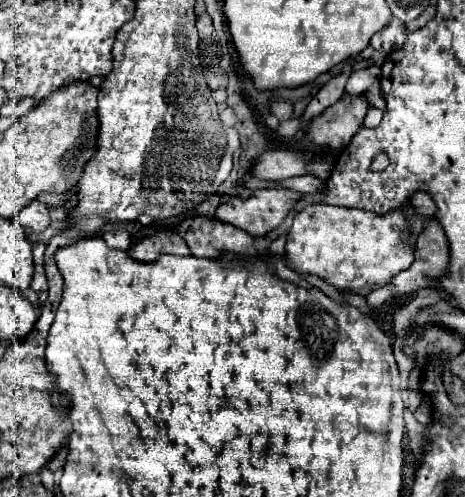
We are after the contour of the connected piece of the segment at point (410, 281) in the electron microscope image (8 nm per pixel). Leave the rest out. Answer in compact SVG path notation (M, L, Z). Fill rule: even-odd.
M430 218L430 220L426 222L426 230L418 236L416 254L414 254L414 256L416 256L414 264L412 264L408 270L402 270L402 272L390 282L390 286L382 286L382 288L378 288L378 290L374 290L374 292L370 292L370 294L366 296L366 302L368 302L370 308L382 306L384 300L386 300L388 296L392 296L392 294L400 294L400 296L402 296L402 294L416 292L416 290L420 290L420 288L428 288L430 284L434 284L434 280L436 280L440 274L444 274L446 264L448 264L448 242L446 242L446 238L444 238L442 226L440 226L434 218Z

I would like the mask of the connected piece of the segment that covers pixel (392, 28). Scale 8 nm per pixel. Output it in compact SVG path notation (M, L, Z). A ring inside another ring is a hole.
M394 18L390 22L390 26L382 30L382 48L384 48L384 52L400 50L404 46L406 38L408 38L408 32L406 32L404 24L398 18Z

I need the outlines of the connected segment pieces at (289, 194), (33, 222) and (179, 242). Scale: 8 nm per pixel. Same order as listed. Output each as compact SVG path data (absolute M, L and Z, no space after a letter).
M274 184L254 190L248 200L228 198L218 206L216 218L246 230L250 236L264 236L282 224L298 198L300 192Z
M32 200L28 206L24 206L18 212L14 222L18 226L22 226L24 230L30 230L30 232L38 234L38 232L42 232L42 230L46 230L50 226L50 214L48 214L46 204L38 202L38 200Z
M162 230L158 234L152 234L144 240L140 240L138 244L134 244L128 250L128 256L138 260L138 262L156 262L160 254L174 254L174 256L190 256L190 248L186 246L186 242L170 232L170 230Z

